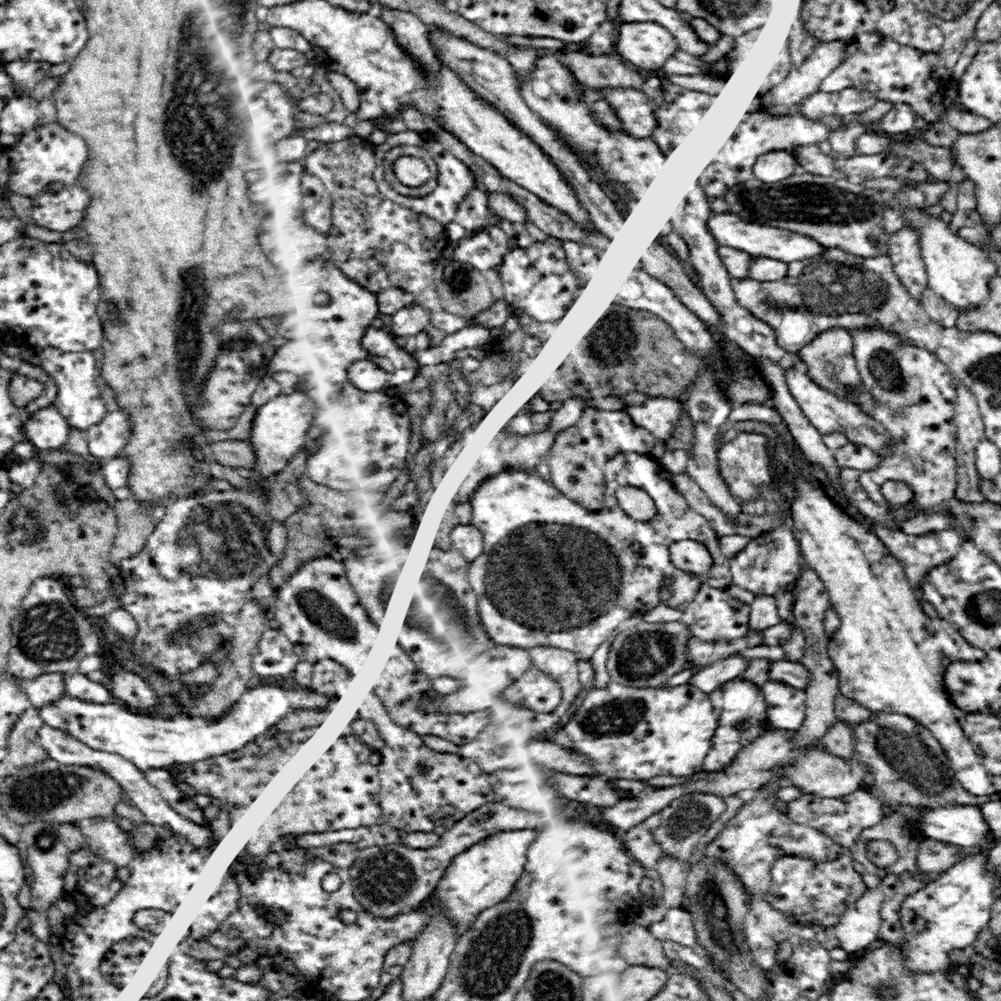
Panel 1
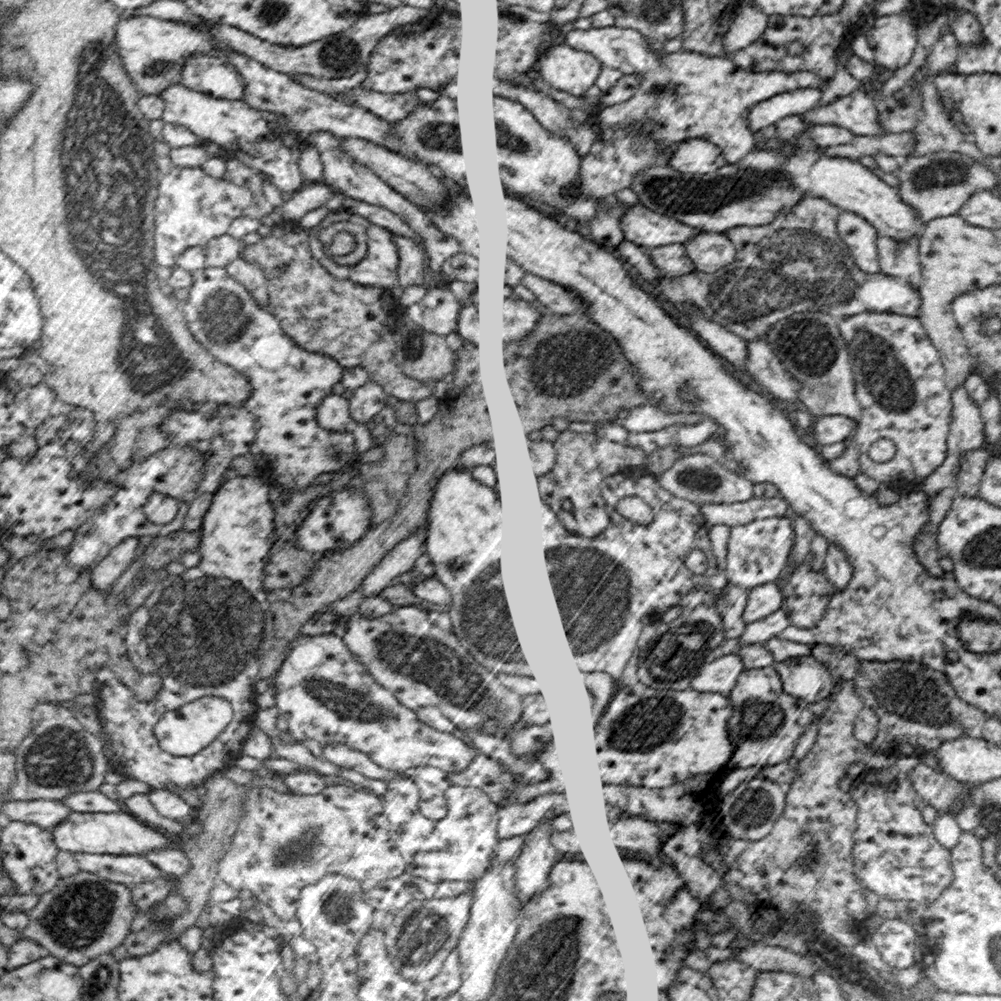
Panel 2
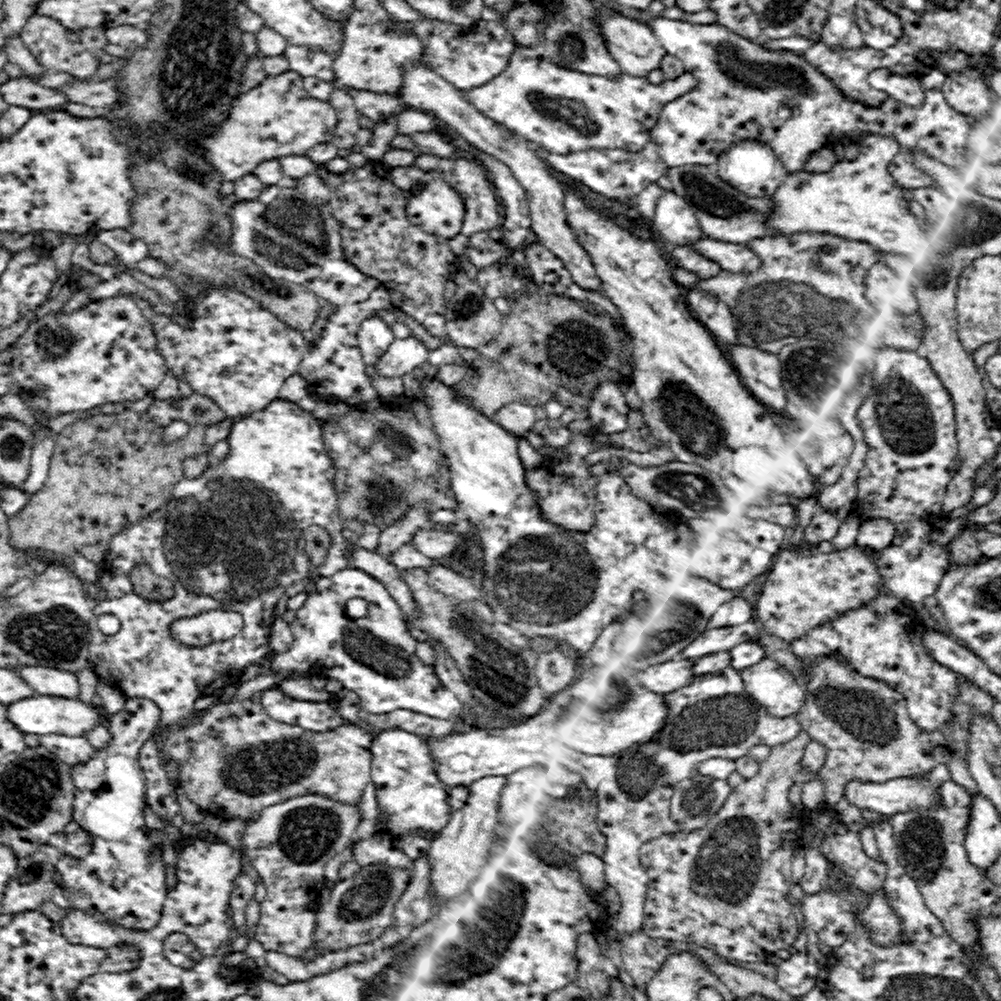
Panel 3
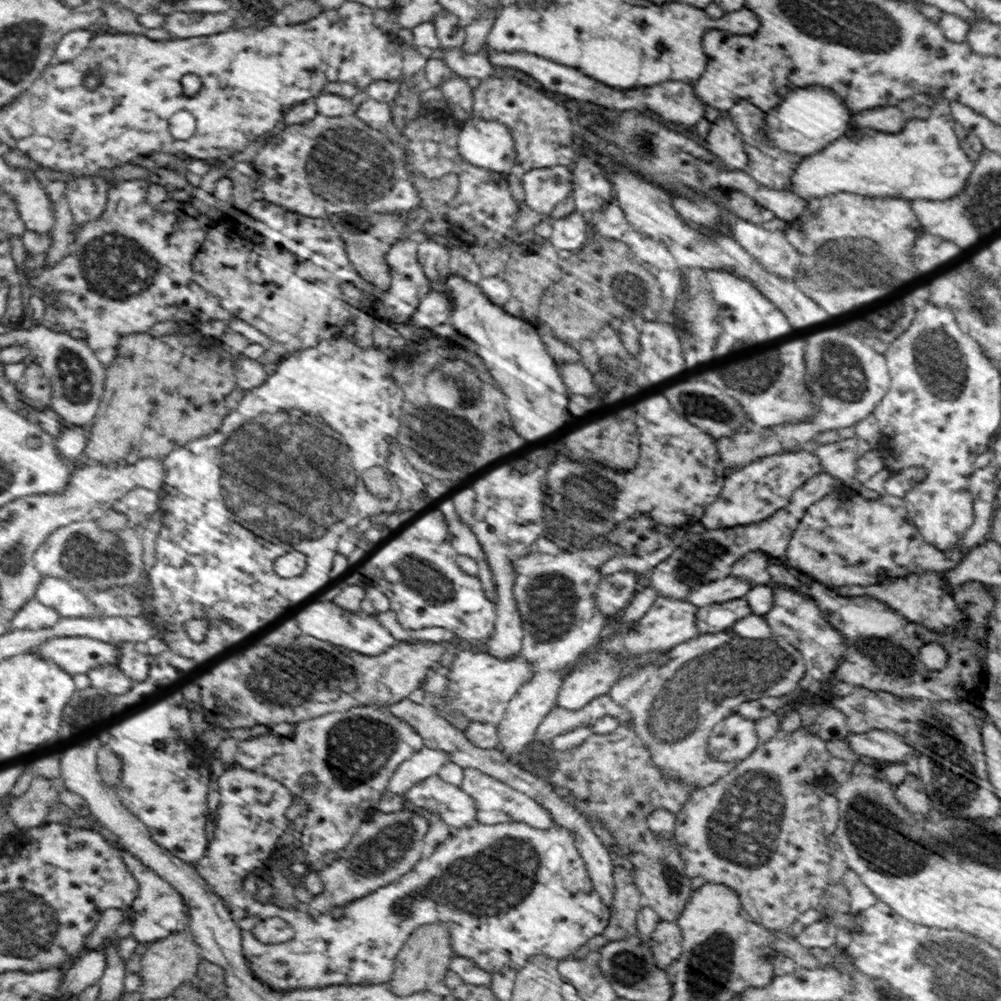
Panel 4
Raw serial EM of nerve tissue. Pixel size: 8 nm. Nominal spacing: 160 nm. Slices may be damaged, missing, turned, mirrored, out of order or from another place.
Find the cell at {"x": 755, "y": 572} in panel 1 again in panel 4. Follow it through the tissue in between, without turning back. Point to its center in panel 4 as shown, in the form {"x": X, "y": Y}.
{"x": 764, "y": 486}

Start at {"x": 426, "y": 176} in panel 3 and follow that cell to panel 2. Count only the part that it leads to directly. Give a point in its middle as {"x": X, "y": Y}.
{"x": 381, "y": 269}

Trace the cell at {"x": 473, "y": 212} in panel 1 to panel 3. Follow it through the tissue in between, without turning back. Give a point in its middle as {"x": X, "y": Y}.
{"x": 482, "y": 213}

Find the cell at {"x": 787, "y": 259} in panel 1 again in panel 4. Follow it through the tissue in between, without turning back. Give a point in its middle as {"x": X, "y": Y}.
{"x": 725, "y": 142}

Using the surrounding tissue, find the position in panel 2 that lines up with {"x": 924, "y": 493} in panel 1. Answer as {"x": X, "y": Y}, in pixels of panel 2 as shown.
{"x": 919, "y": 450}

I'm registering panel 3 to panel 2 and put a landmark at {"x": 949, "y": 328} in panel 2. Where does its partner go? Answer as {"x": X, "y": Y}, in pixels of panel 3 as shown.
{"x": 973, "y": 374}

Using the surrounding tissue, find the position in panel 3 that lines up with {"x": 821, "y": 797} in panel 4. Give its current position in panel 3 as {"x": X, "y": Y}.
{"x": 791, "y": 845}

